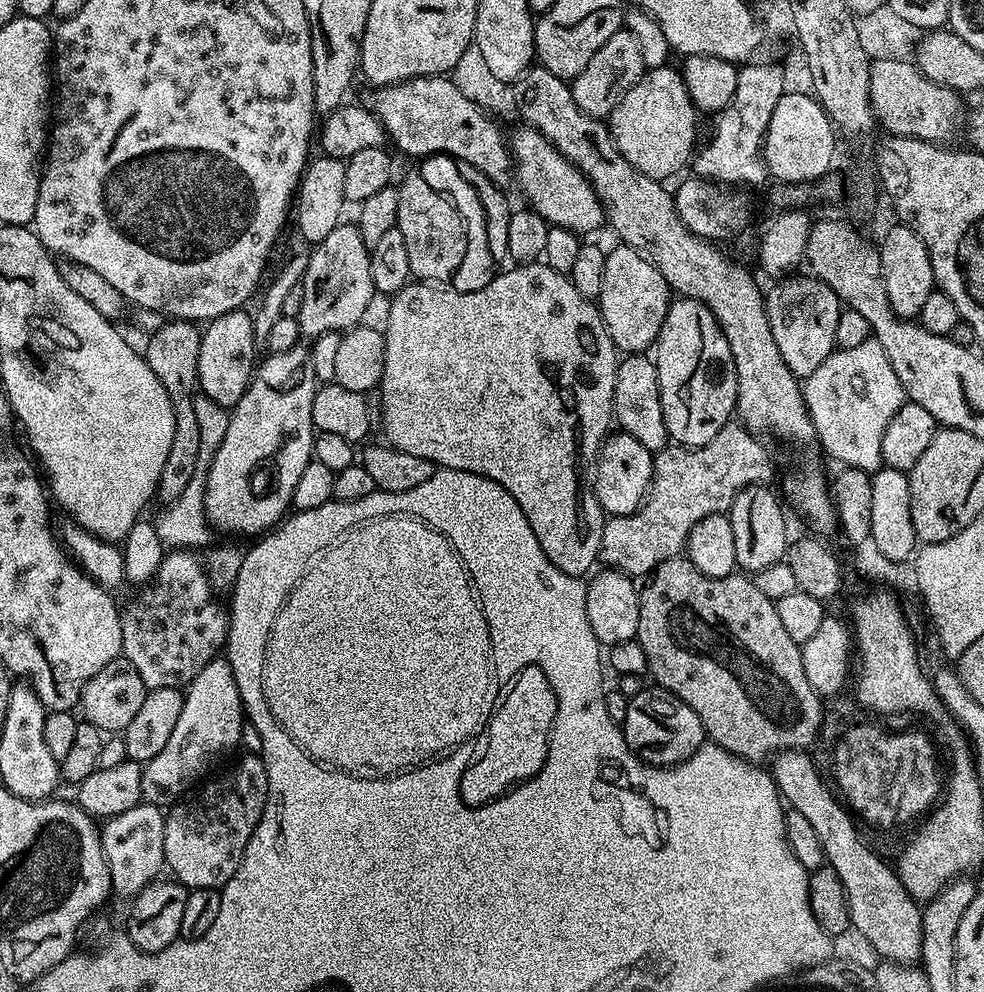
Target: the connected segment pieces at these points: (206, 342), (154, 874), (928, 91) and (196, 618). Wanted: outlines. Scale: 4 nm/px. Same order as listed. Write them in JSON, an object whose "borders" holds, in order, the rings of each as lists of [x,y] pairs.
{"borders":[[[[244,310],[227,312],[203,325],[198,346],[196,382],[201,393],[210,397],[221,408],[231,409],[242,398],[252,380],[257,363],[258,338],[252,329],[252,316]]],[[[141,802],[129,812],[123,812],[103,821],[100,841],[110,870],[113,893],[121,892],[125,898],[131,898],[161,875],[165,867],[164,818],[165,813],[155,804]]],[[[872,60],[870,102],[879,127],[889,136],[913,136],[941,146],[961,135],[966,124],[966,108],[961,93],[943,88],[921,74],[908,60]]],[[[172,550],[165,555],[164,561],[158,566],[151,580],[128,605],[123,605],[120,613],[122,626],[122,656],[138,670],[138,678],[142,678],[144,687],[187,689],[191,682],[211,660],[221,655],[222,649],[228,643],[228,613],[225,605],[216,601],[217,593],[204,571],[201,557],[192,550]]]]}

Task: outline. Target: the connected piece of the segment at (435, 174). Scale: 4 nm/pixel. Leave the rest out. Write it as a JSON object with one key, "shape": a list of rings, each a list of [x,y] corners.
{"shape":[[[444,153],[423,157],[418,164],[417,171],[434,190],[444,194],[458,210],[466,230],[466,253],[462,263],[450,278],[450,286],[458,293],[473,293],[488,286],[496,275],[495,260],[490,253],[488,233],[486,231],[486,214],[480,202],[480,196],[470,182],[466,181],[458,171],[457,161]]]}

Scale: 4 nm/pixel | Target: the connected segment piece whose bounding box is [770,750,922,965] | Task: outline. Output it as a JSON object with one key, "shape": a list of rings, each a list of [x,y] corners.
{"shape":[[[793,750],[781,752],[771,761],[770,775],[776,781],[776,788],[791,811],[802,814],[814,825],[822,841],[827,867],[842,878],[854,932],[856,928],[857,934],[880,955],[881,961],[915,965],[922,950],[921,905],[909,894],[906,886],[902,886],[899,871],[868,849],[867,842],[856,829],[853,813],[841,803],[831,787],[828,789],[824,785],[815,762],[808,755],[807,751]]]}

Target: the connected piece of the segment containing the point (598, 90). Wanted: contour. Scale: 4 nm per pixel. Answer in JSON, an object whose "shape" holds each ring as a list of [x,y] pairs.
{"shape":[[[631,27],[619,28],[590,58],[586,68],[570,81],[574,102],[578,102],[578,110],[582,110],[582,114],[597,118],[611,117],[614,106],[618,106],[626,90],[630,90],[644,77],[645,71],[644,48],[640,45],[639,38],[633,34]]]}

